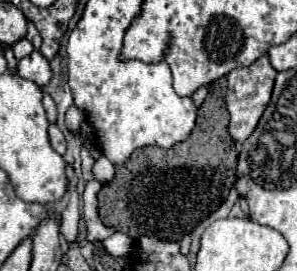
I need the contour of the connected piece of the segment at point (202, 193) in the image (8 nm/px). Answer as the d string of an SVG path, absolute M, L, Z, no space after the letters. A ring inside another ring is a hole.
M221 77L209 85L209 95L197 111L197 125L189 139L173 149L137 149L125 165L115 165L113 181L97 193L101 221L127 233L131 239L155 235L181 241L189 229L197 227L225 201L235 183L237 151L227 133L227 123L225 77ZM221 165L225 165L225 169Z

